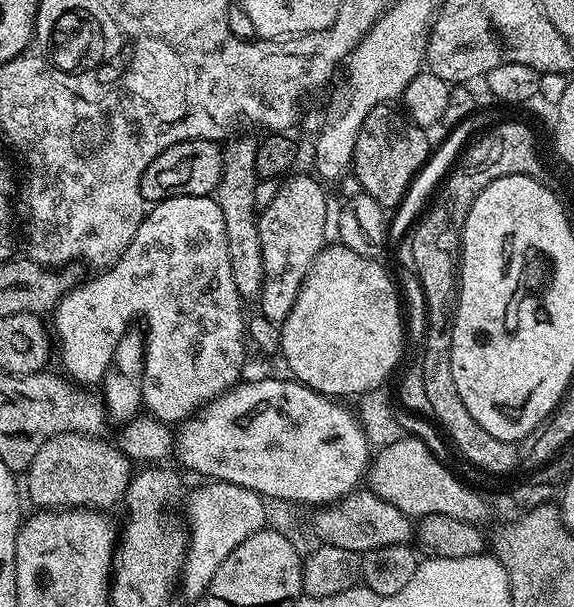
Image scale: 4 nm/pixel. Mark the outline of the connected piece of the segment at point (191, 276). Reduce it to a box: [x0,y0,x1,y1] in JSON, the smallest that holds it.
[51,196,247,420]

